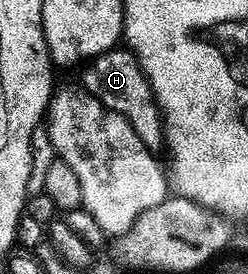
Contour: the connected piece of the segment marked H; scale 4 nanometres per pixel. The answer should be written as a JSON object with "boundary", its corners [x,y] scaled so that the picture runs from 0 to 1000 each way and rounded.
{"boundary":[[[464,168],[383,204],[327,252],[327,318],[371,339],[427,394],[480,409],[544,467],[548,489],[589,522],[593,540],[633,544],[633,526],[657,515],[653,427],[637,387],[621,369],[621,336],[605,325],[605,303],[589,274],[573,266],[573,245],[556,219],[504,168]]]}

